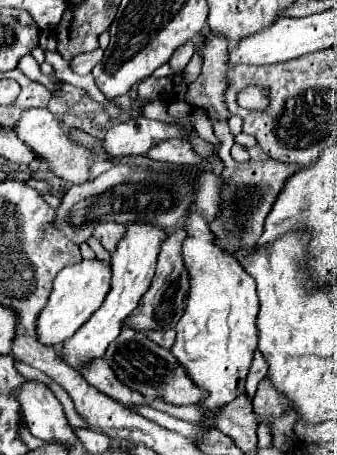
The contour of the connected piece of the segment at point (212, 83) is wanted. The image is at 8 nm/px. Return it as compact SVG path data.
M206 34L202 42L204 66L194 84L188 86L186 100L190 104L202 106L208 110L212 122L228 120L230 112L224 108L224 92L228 86L228 42L222 36Z

